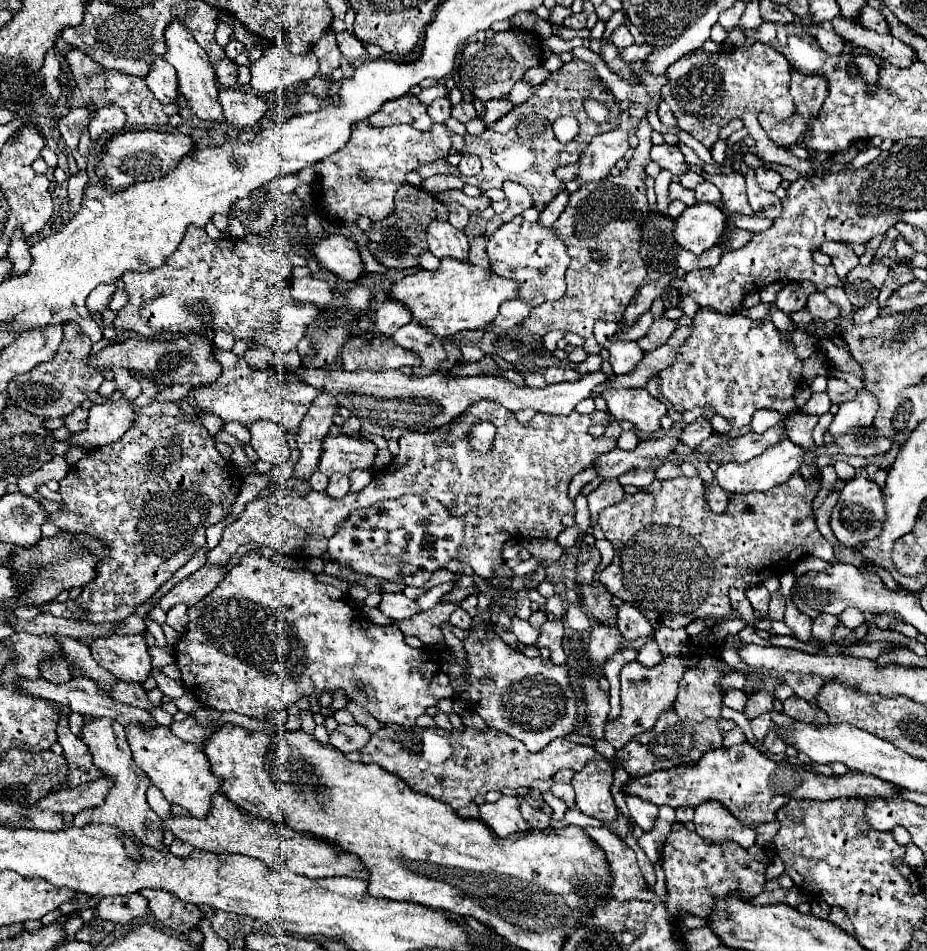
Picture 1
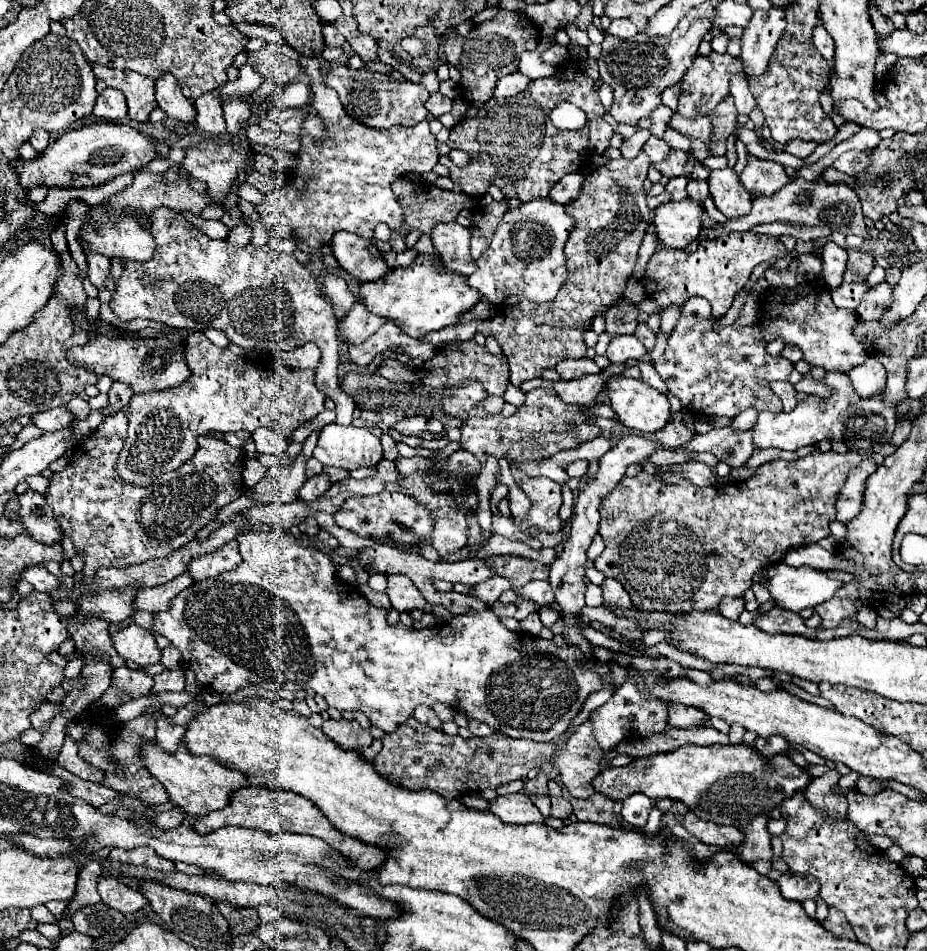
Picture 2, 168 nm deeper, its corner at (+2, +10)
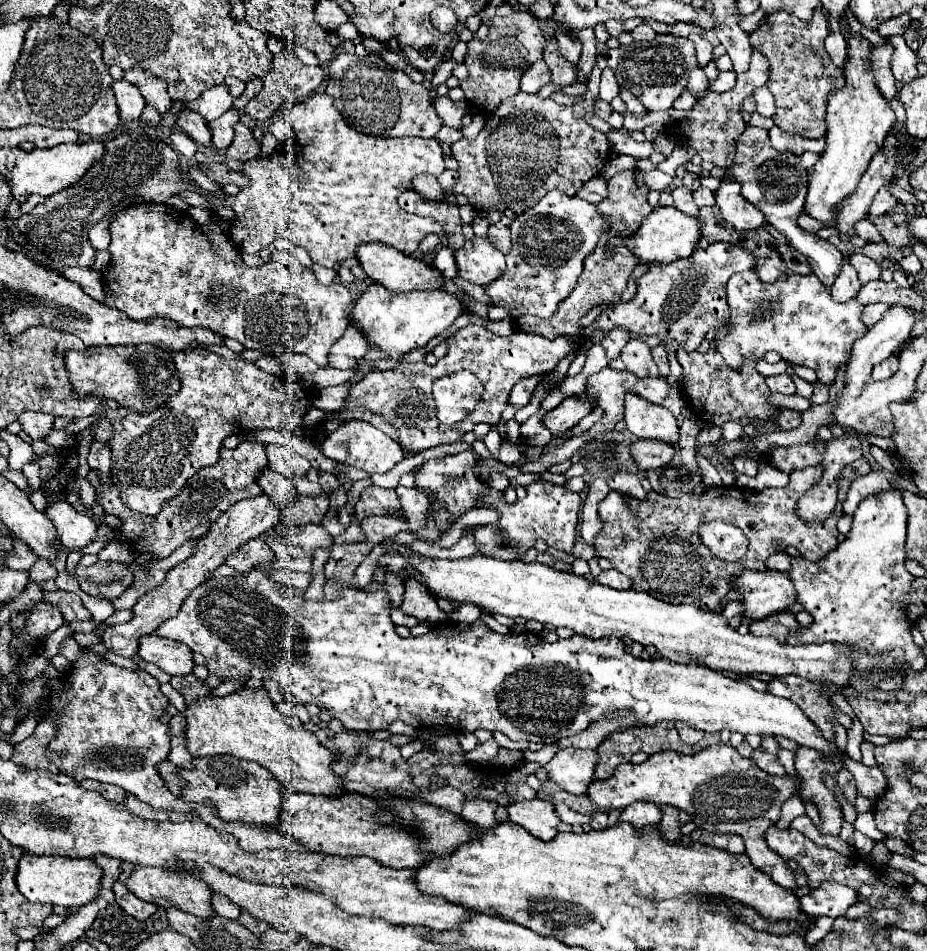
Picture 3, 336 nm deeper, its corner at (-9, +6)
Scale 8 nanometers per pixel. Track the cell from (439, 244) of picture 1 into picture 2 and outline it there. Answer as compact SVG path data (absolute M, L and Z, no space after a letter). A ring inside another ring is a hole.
M458 222L438 224L432 232L434 248L446 270L460 276L470 276L476 272L476 260L470 256L470 230Z

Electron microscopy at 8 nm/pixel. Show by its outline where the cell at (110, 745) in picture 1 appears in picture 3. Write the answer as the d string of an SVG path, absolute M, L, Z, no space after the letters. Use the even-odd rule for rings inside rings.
M135 866L125 886L145 902L153 902L157 906L175 906L187 914L195 914L199 918L209 918L215 914L211 908L211 890L201 884L201 880L193 880L193 876L177 876L177 872L169 872L165 868L145 868Z

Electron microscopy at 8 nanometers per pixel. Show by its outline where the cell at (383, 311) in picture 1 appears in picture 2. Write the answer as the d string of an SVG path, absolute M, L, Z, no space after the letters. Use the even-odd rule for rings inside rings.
M354 304L350 312L346 312L338 324L338 330L344 338L344 342L348 346L360 344L366 338L370 338L386 320L382 320L380 316L374 316L372 312L366 312L366 308L362 308L362 304Z

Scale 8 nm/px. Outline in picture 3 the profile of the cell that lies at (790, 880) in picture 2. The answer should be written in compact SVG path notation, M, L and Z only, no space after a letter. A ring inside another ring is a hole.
M825 882L819 888L813 888L809 894L799 898L801 910L809 916L831 916L839 918L847 912L851 904L857 902L857 892L853 888Z

